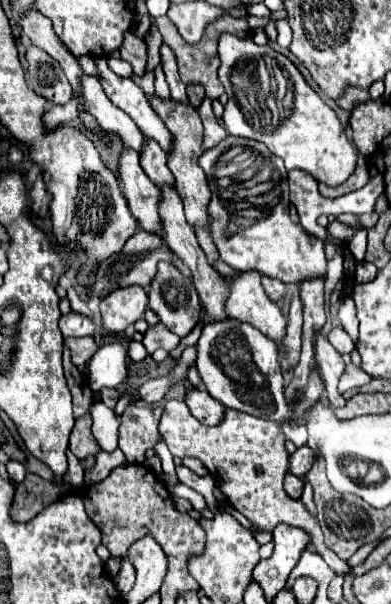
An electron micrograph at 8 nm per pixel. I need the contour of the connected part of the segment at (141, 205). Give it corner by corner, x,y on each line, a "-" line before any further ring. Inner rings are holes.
123,149
119,161
119,175
123,185
123,195
129,203
133,217
141,221
141,229
163,235
163,225
159,217
161,191
145,175
145,171
139,165
139,155
133,149

